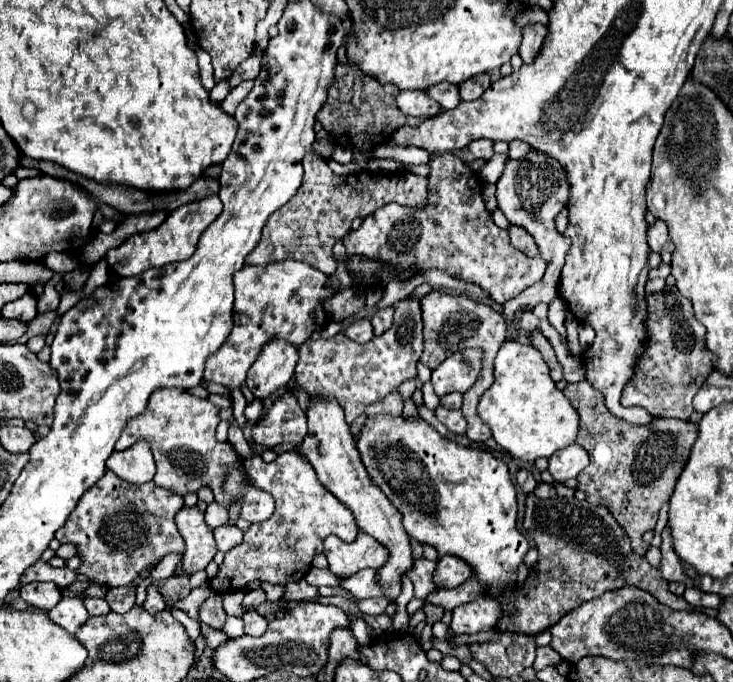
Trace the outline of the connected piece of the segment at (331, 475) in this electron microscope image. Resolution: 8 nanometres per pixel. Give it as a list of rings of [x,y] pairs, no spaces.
[[[308,400],[306,416],[308,434],[300,446],[300,452],[304,452],[306,460],[312,464],[322,486],[328,488],[340,502],[344,502],[352,510],[358,528],[376,538],[388,550],[388,560],[376,572],[376,582],[380,584],[380,588],[384,588],[384,596],[388,600],[396,600],[400,594],[402,576],[414,564],[410,538],[400,524],[400,512],[396,512],[396,508],[392,508],[392,502],[380,492],[376,484],[372,484],[372,478],[368,476],[360,460],[356,442],[352,438],[350,426],[344,420],[344,410],[340,408],[340,404],[336,404],[336,400]]]

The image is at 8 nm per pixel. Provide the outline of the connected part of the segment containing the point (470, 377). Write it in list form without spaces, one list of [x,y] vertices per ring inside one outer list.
[[[464,348],[462,352],[448,356],[432,372],[432,384],[436,394],[442,398],[450,392],[464,394],[468,388],[472,388],[472,384],[480,376],[482,358],[484,358],[484,352],[480,352],[480,348]]]

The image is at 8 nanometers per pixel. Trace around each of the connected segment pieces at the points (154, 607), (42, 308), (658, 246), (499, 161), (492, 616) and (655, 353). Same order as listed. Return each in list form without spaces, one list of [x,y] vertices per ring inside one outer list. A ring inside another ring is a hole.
[[[152,586],[148,588],[148,598],[146,598],[146,602],[144,602],[144,608],[146,608],[148,612],[152,612],[152,614],[162,612],[162,610],[166,608],[166,602],[164,602],[162,594],[160,594],[158,590],[154,590]]]
[[[48,284],[48,288],[44,288],[44,294],[38,298],[38,312],[50,312],[56,310],[60,304],[60,292],[56,292],[56,284]]]
[[[656,220],[648,228],[648,244],[650,244],[650,250],[658,252],[664,262],[670,262],[674,244],[672,244],[672,240],[668,236],[668,228],[666,228],[666,224],[662,220]]]
[[[494,154],[490,162],[486,162],[480,170],[478,170],[478,176],[488,182],[488,184],[496,184],[498,178],[502,176],[502,170],[504,170],[504,164],[506,164],[506,158],[504,154]]]
[[[478,596],[474,602],[454,610],[454,632],[472,634],[492,630],[500,620],[500,604],[492,598]]]
[[[664,288],[662,292],[648,294],[648,336],[646,352],[636,368],[636,378],[624,388],[624,406],[642,406],[654,418],[680,418],[686,420],[694,412],[692,398],[700,384],[714,370],[714,354],[706,348],[706,328],[694,318],[688,298],[678,288]]]

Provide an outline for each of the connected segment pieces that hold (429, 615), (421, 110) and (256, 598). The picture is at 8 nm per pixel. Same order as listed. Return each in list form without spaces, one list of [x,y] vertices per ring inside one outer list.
[[[426,604],[423,607],[423,610],[426,615],[426,622],[430,625],[440,621],[445,613],[445,610],[442,607],[433,604]]]
[[[404,90],[398,94],[396,98],[398,108],[406,114],[406,116],[422,116],[422,118],[432,118],[436,116],[442,108],[440,104],[436,104],[436,100],[432,100],[426,92],[422,90]]]
[[[256,588],[256,590],[250,590],[250,592],[244,596],[242,606],[248,610],[248,608],[256,608],[256,606],[260,606],[262,602],[266,602],[266,594],[264,594],[260,588]]]

